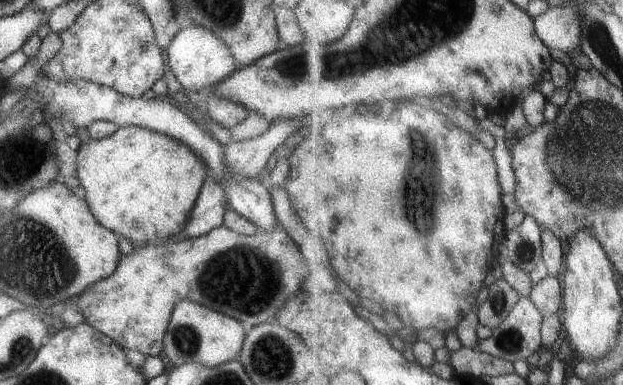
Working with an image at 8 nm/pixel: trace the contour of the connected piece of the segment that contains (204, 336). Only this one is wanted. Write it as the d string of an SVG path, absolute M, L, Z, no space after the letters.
M177 300L172 308L162 339L162 350L174 367L194 363L212 368L236 359L246 334L240 321L189 300Z

